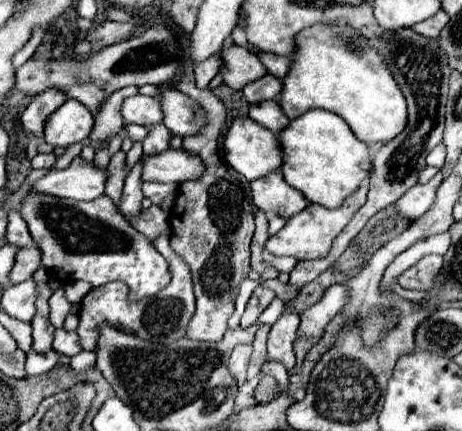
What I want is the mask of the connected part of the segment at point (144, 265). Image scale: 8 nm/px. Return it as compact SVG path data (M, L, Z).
M30 191L22 199L20 215L26 225L30 225L30 235L42 251L44 269L52 271L60 281L64 281L64 273L88 281L94 287L122 281L138 301L140 297L156 295L170 281L168 261L164 261L156 247L128 223L110 197L72 201Z

